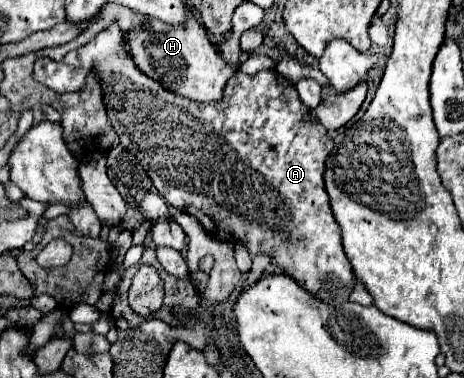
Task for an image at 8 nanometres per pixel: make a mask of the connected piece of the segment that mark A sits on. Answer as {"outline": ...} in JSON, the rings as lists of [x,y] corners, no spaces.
{"outline":[[[112,22],[86,46],[68,52],[60,62],[48,58],[38,60],[32,76],[36,82],[64,94],[78,92],[80,86],[86,84],[86,78],[94,74],[102,86],[104,106],[120,136],[120,144],[134,152],[170,206],[196,216],[204,230],[218,240],[246,242],[252,256],[258,252],[272,254],[274,262],[278,262],[286,274],[324,302],[342,304],[348,300],[354,274],[344,254],[342,230],[332,214],[324,186],[326,158],[334,150],[334,142],[322,124],[310,126],[306,122],[306,106],[300,102],[292,82],[276,70],[260,70],[252,76],[238,70],[228,78],[222,100],[200,104],[148,78],[132,60],[130,50],[126,50],[126,38],[122,34],[118,22]]]}

